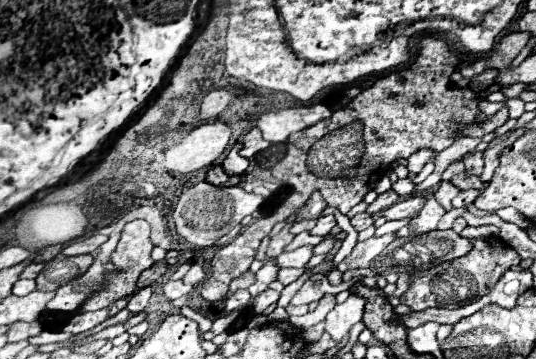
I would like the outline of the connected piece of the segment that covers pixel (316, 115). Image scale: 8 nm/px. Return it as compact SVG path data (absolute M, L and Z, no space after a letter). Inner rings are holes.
M326 104L282 108L276 112L266 112L258 118L258 128L268 142L284 142L292 132L300 132L308 126L314 126L320 120L332 116L332 110Z

